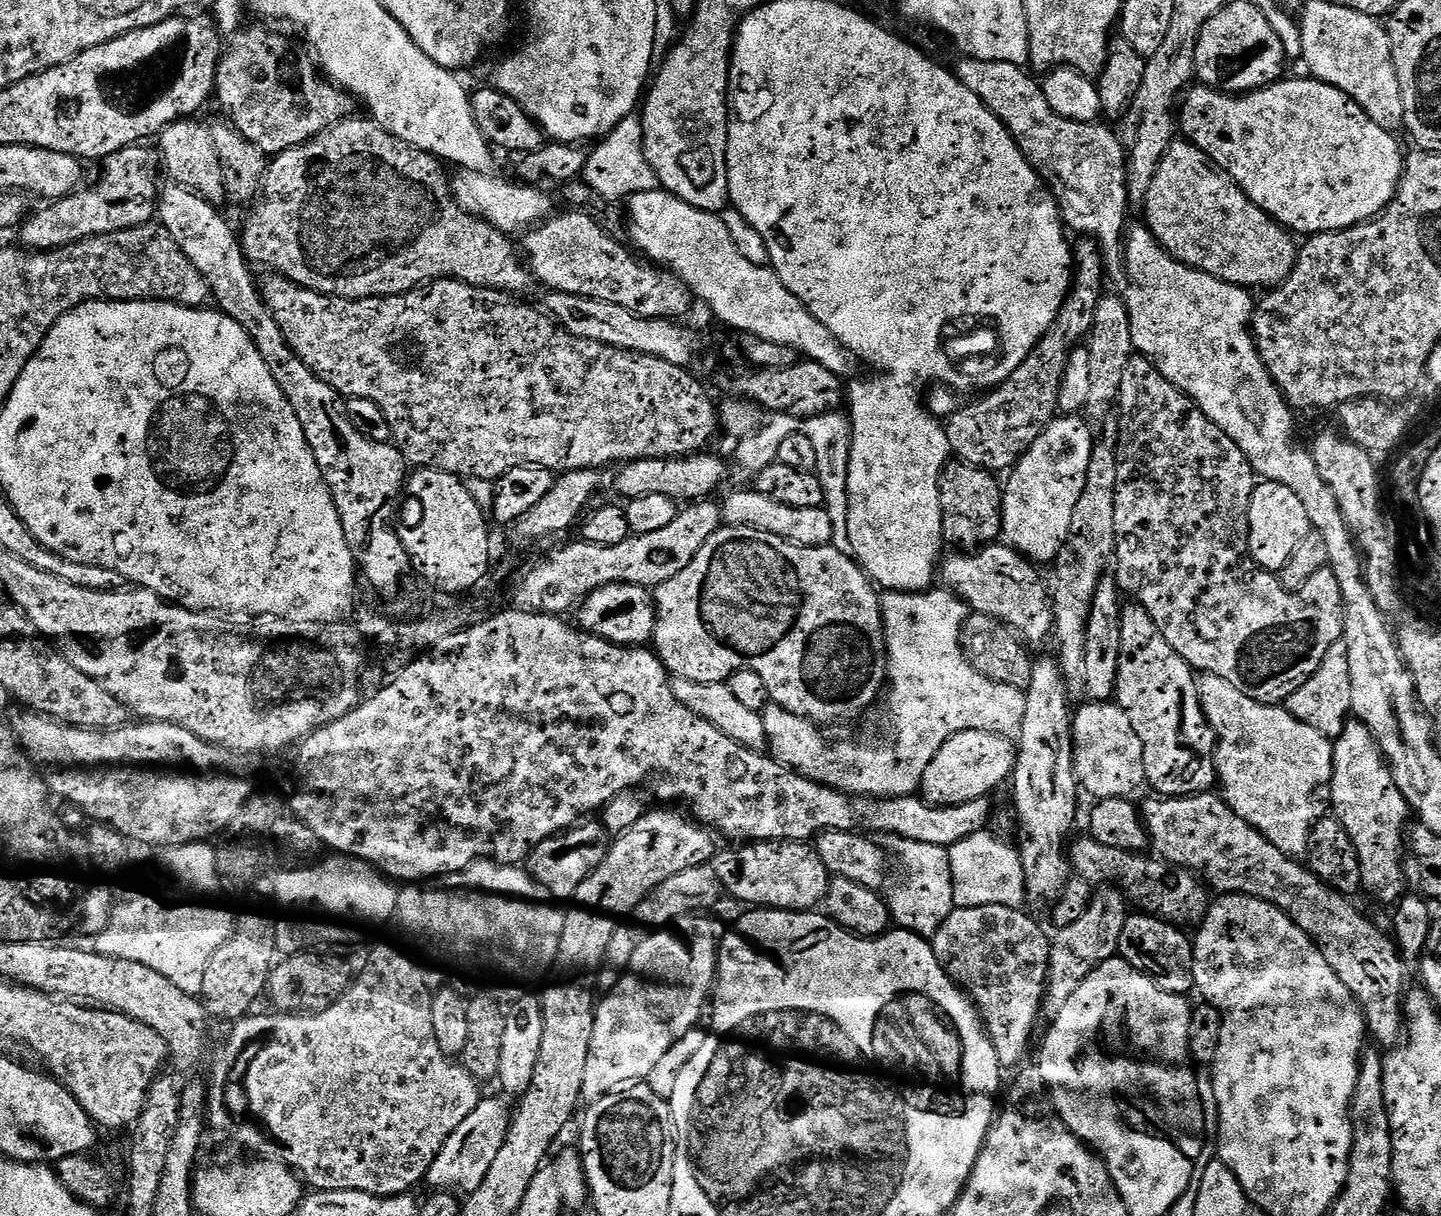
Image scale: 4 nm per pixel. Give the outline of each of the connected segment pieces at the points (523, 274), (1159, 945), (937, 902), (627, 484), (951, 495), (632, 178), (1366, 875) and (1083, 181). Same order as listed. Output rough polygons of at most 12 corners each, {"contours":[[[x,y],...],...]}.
{"contours":[[[371,118],[275,153],[253,265],[327,296],[524,294],[513,237]],[[1129,915],[1119,959],[1166,994],[1195,989],[1194,940]],[[899,838],[892,923],[931,938],[954,907],[948,849]],[[716,456],[629,460],[625,501],[666,494],[699,502],[728,476]],[[949,462],[940,476],[944,539],[964,550],[1004,531],[993,473]],[[624,118],[589,153],[582,178],[604,197],[653,192],[644,120]],[[1372,732],[1332,751],[1331,811],[1363,891],[1405,895],[1408,799]],[[960,58],[1065,225],[1118,267],[1130,209],[1125,141],[1062,118],[1021,65]]]}

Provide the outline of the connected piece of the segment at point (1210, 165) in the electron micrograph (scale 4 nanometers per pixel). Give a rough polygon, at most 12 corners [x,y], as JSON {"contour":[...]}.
{"contour":[[1201,148],[1164,155],[1142,211],[1176,260],[1271,290],[1293,233]]}

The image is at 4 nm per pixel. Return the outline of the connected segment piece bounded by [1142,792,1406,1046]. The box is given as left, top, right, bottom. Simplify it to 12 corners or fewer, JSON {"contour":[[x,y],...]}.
{"contour":[[1223,795],[1142,804],[1151,847],[1217,893],[1278,906],[1401,1039],[1395,939]]}

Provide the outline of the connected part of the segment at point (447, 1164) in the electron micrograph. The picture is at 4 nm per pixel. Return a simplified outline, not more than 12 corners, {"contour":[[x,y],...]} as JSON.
{"contour":[[480,1100],[453,1127],[426,1177],[471,1194],[507,1142],[513,1113]]}

